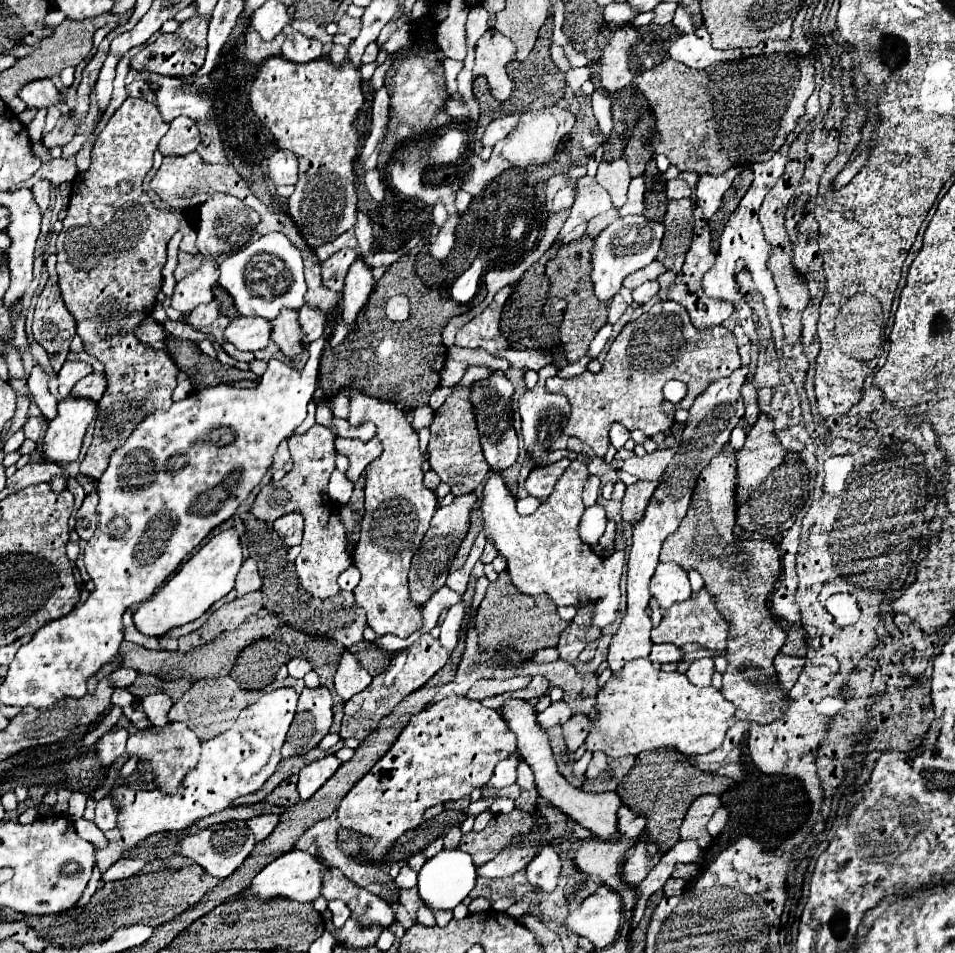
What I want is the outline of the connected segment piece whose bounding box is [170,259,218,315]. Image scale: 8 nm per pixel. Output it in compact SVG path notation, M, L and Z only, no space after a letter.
M206 261L198 271L190 273L182 281L176 283L174 295L170 299L170 307L188 315L198 305L212 301L212 285L218 281L218 265L216 261Z

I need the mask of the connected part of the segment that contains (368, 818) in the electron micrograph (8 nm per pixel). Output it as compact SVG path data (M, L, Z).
M446 697L414 715L390 751L354 785L354 789L348 791L338 807L338 823L368 837L382 835L396 841L404 831L416 829L422 823L422 815L428 807L466 797L474 789L484 787L496 763L510 757L514 751L516 735L510 733L500 711L486 709L480 701L470 701L466 697Z

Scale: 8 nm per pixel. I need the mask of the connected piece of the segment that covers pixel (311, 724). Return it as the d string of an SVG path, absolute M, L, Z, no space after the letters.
M326 687L304 689L298 699L294 725L282 747L284 757L304 755L314 749L332 725L332 695Z

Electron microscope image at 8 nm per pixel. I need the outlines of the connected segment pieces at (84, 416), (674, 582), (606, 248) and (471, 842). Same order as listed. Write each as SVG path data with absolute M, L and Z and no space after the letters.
M64 397L58 401L58 417L48 423L44 437L44 457L58 463L70 465L78 459L82 439L88 425L96 419L98 403L86 397Z
M658 563L652 581L650 581L650 595L660 603L662 613L678 601L686 601L690 597L690 581L688 573L676 563Z
M626 215L618 221L614 221L612 225L608 225L594 239L592 283L594 283L594 291L596 291L600 301L612 299L620 291L624 277L628 277L630 273L634 273L646 265L650 265L656 259L656 255L660 251L662 235L664 235L662 223L648 221L644 215Z
M514 809L508 815L494 815L490 823L480 833L466 833L462 835L460 849L470 853L474 865L480 867L494 859L514 837L526 835L530 829L530 815Z

